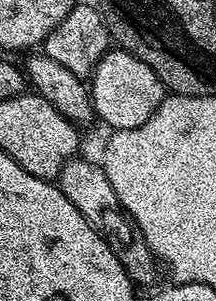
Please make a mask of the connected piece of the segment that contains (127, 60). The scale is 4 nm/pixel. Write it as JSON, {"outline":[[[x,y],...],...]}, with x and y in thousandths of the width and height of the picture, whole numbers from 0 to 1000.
{"outline":[[[546,159],[500,163],[491,186],[440,216],[412,262],[412,296],[440,392],[514,419],[519,435],[653,425],[653,412],[671,412],[671,399],[727,372],[764,322],[759,279],[708,226],[593,166]]]}

